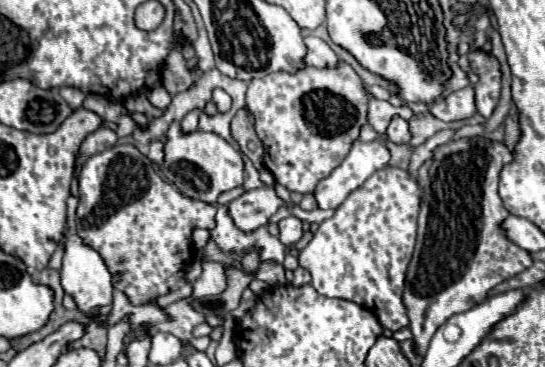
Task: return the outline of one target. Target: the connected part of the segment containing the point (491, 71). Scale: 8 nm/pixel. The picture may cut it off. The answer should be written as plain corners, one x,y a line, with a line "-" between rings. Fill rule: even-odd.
469,51
469,67
479,77
475,87
475,105
477,111
489,119
495,105
499,103
501,93
501,65
495,55
487,51

